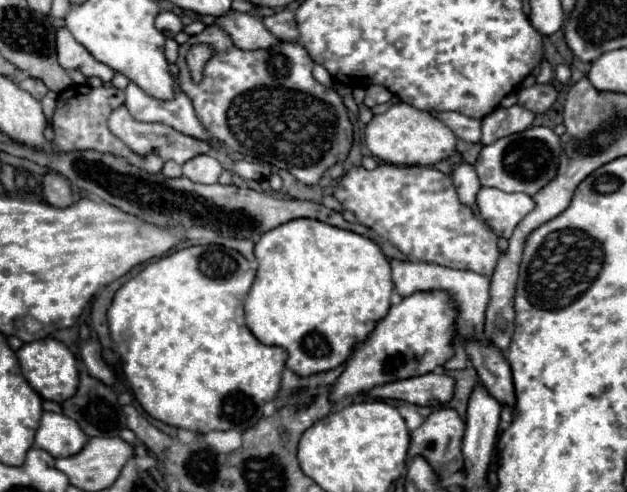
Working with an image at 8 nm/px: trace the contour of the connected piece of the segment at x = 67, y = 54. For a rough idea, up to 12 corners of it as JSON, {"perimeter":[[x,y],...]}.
{"perimeter":[[67,28],[57,30],[57,58],[65,70],[113,80]]}

